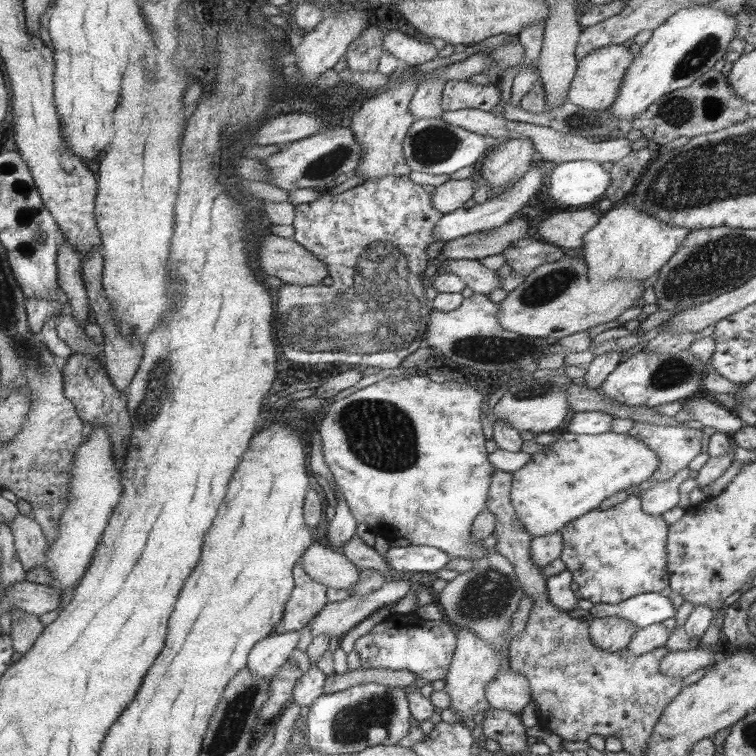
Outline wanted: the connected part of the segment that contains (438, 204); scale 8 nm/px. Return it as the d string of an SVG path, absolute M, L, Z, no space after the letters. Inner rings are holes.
M472 178L445 182L431 192L432 205L444 215L462 208L464 203L472 198L472 188L476 183L478 182L474 182Z

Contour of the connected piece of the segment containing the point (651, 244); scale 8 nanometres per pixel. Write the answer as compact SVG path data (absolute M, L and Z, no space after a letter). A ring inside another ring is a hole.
M624 202L602 213L597 225L585 234L582 259L587 266L588 280L591 284L602 284L620 277L645 281L664 268L689 236L689 232L686 227L669 226L656 215Z

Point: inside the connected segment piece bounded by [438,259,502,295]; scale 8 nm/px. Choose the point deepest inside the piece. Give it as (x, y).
(479, 278)

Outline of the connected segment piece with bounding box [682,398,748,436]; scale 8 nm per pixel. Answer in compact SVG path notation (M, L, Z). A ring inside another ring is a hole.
M692 398L682 407L694 417L696 422L700 422L703 427L710 427L716 432L725 433L732 436L744 426L748 426L741 420L738 414L730 412L726 407L720 406L716 402L710 402L706 398Z

